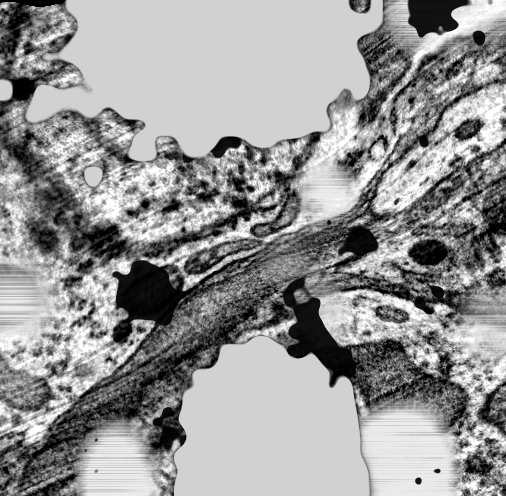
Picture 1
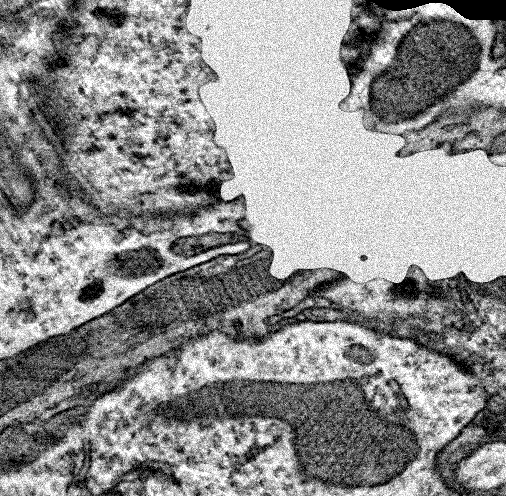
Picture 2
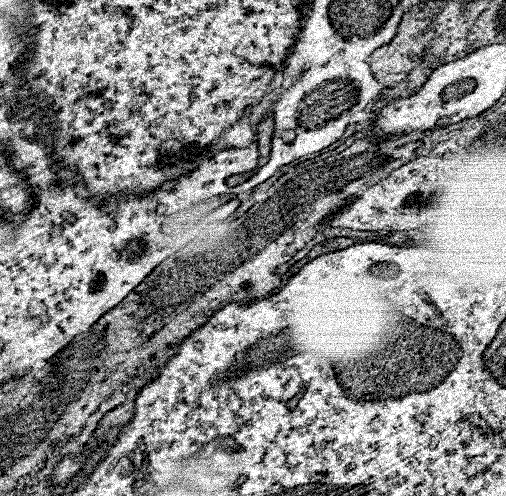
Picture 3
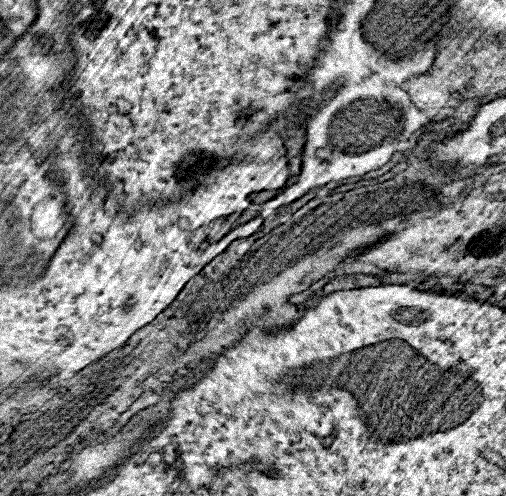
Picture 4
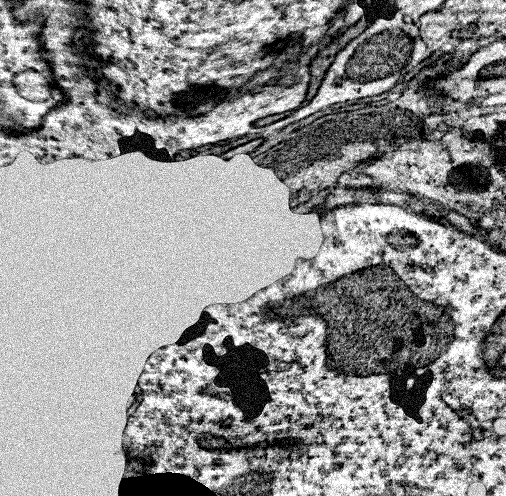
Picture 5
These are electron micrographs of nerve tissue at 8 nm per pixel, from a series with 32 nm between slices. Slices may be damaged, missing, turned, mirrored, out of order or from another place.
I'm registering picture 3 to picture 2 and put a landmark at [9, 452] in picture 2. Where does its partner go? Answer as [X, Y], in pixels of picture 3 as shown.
[66, 468]

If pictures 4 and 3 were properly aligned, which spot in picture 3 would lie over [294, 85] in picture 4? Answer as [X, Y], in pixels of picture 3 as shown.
[267, 73]

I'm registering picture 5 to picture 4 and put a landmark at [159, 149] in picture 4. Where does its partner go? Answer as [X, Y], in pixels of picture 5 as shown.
[161, 76]

